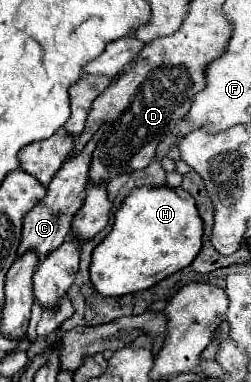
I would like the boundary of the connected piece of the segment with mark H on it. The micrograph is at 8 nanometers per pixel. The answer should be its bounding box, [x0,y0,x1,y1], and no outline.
[90,187,202,297]

